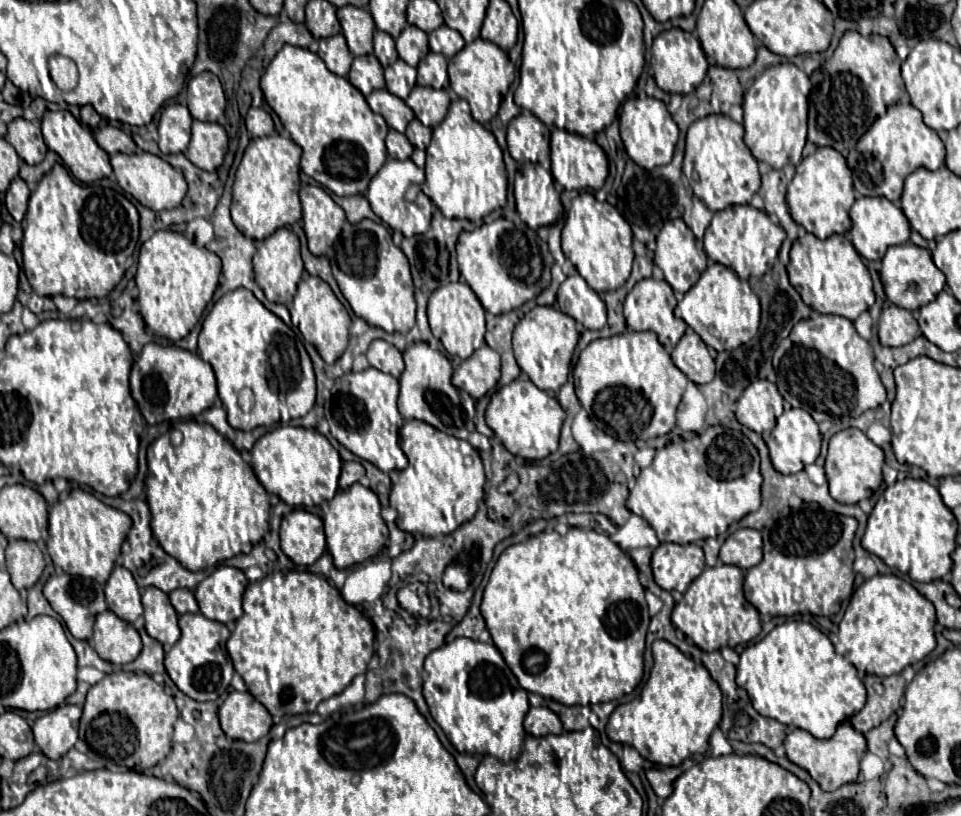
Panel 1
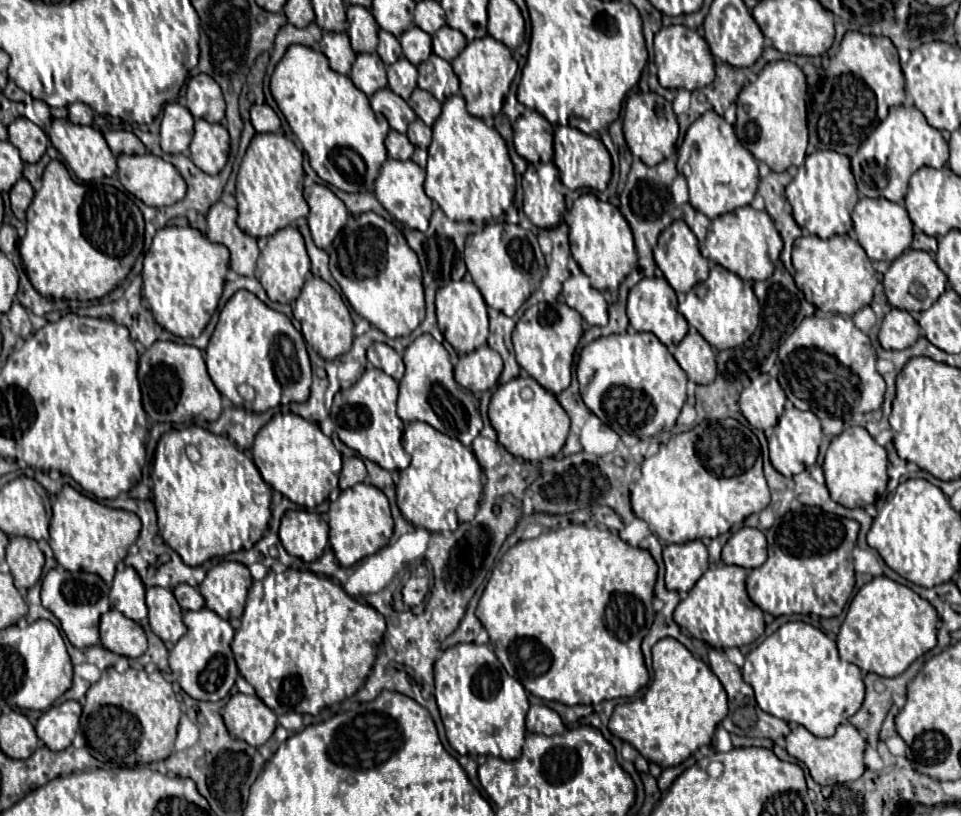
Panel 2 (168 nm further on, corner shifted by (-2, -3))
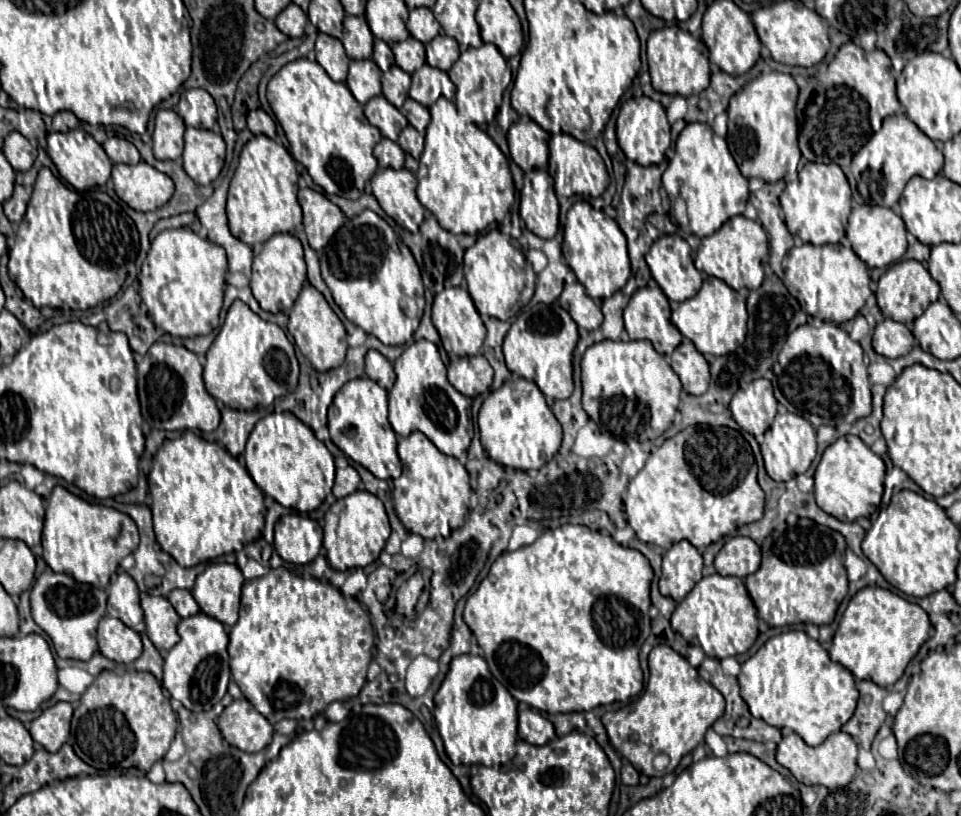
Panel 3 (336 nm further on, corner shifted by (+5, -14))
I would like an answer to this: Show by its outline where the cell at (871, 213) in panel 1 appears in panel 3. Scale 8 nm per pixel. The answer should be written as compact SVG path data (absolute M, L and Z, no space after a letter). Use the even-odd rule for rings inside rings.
M857 206L853 208L847 224L847 238L857 252L857 256L869 266L869 268L887 268L901 260L901 256L907 250L907 230L903 226L903 220L899 214L895 214L891 208L883 206Z

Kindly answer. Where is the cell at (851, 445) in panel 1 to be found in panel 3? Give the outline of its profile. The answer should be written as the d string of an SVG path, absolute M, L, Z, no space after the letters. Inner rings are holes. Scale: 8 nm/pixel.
M843 436L823 452L815 470L815 500L817 506L841 522L853 522L861 516L871 516L883 496L885 462L871 452L859 436Z

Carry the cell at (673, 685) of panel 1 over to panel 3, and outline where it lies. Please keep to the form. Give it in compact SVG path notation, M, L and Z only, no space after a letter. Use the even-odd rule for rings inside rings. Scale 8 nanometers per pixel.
M659 644L651 650L647 688L629 704L629 708L607 712L603 716L603 726L615 750L645 776L663 776L667 772L673 772L679 760L703 742L707 728L717 718L721 718L725 710L725 700L719 690L705 682L699 672L687 662L687 658L665 644ZM661 752L667 754L671 762L667 770L657 772L653 768L653 758Z

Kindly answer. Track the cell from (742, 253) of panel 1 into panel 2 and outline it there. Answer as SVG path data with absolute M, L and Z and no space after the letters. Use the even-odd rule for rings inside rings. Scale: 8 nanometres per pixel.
M746 205L732 213L720 215L718 219L712 219L702 253L704 257L726 267L728 271L734 271L744 281L762 281L772 275L780 251L782 237L776 231L770 215L766 215L766 211L754 211L750 205Z

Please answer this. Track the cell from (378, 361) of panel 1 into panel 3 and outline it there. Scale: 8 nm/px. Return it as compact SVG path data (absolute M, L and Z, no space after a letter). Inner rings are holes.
M377 350L367 352L367 356L365 356L365 374L367 374L367 378L377 382L385 390L391 390L391 386L395 384L393 364L383 354L379 354Z

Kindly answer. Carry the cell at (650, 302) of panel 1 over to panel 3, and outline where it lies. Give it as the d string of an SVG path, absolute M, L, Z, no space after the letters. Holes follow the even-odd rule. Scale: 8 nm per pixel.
M649 282L645 288L639 288L625 312L623 312L623 320L625 320L625 330L629 334L631 340L649 340L653 344L653 348L663 354L663 356L669 356L679 344L681 344L681 334L679 330L675 330L675 324L671 324L671 310L669 310L669 300L667 296L663 294L663 290L655 284L655 282Z

